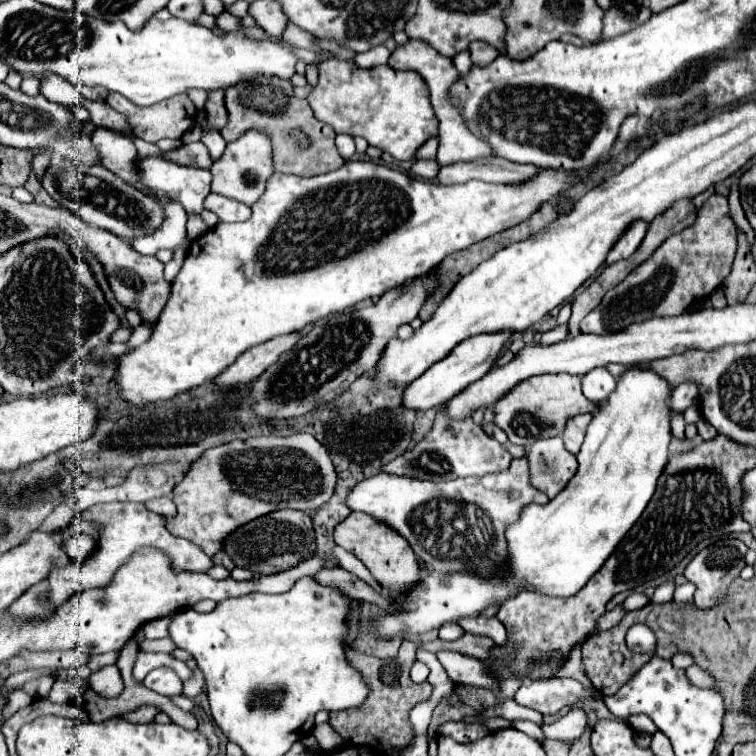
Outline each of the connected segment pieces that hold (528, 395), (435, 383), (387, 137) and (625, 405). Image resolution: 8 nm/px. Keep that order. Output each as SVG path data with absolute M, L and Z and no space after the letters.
M555 373L555 375L535 375L517 383L509 393L505 393L493 407L493 423L505 431L507 439L515 445L529 447L535 439L559 437L565 429L565 419L577 413L595 413L597 407L589 405L581 393L581 377Z
M513 331L485 333L481 337L469 337L469 341L461 341L461 345L457 345L457 349L453 349L453 353L449 353L449 357L445 357L445 361L439 361L437 365L433 365L429 369L429 373L425 373L425 377L417 377L417 381L413 381L407 387L405 405L409 405L409 409L425 411L425 409L437 407L437 405L449 401L451 397L455 397L457 393L461 393L467 385L481 379L493 367L495 359L499 357L503 345L509 341L511 333Z
M325 59L321 63L319 83L307 95L315 117L335 129L335 133L359 135L369 141L371 147L389 153L399 161L407 161L415 157L415 151L431 137L437 135L437 117L433 113L429 101L429 87L417 71L395 71L389 65L377 65L371 69L361 69L353 61L339 61L339 59Z
M629 367L619 379L615 393L599 407L593 415L593 421L587 427L585 443L577 455L579 469L573 479L567 483L563 493L551 499L547 505L527 505L521 513L521 519L507 529L507 545L509 545L509 571L505 577L479 579L469 573L453 573L447 577L427 575L423 579L423 587L417 587L413 597L405 597L403 605L415 605L411 611L399 611L375 621L375 633L381 637L395 637L397 633L425 633L431 629L439 629L443 623L457 623L459 617L477 617L491 603L503 603L511 595L521 591L539 591L551 597L569 597L575 595L607 561L617 543L625 537L625 533L633 527L633 523L641 517L649 499L655 493L655 485L659 475L667 465L667 447L671 441L671 385L659 377L649 367Z

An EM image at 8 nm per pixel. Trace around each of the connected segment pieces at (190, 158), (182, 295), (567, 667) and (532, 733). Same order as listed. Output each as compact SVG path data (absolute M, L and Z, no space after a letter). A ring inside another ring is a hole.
M201 141L173 149L165 153L165 157L169 157L171 161L177 161L179 165L191 165L191 167L203 167L203 169L209 169L209 165L213 163L207 147Z
M347 161L339 169L329 171L325 175L317 175L317 177L297 177L297 175L275 173L269 179L267 191L251 207L253 209L251 219L247 219L245 223L229 223L229 225L223 225L223 227L215 227L213 231L207 231L205 235L199 235L191 243L191 247L187 251L187 257L185 257L185 263L183 263L183 267L179 269L177 277L171 283L171 297L169 297L169 301L167 301L167 305L165 305L149 341L121 357L121 363L117 367L117 373L115 373L113 381L117 383L117 387L121 391L121 397L125 397L127 401L133 401L133 403L149 403L149 401L169 399L169 397L175 397L177 393L185 393L185 389L193 389L197 385L203 385L205 381L213 381L219 373L223 373L247 349L251 349L259 343L265 343L265 341L269 341L277 335L301 331L309 323L315 323L317 319L327 317L331 313L341 313L347 307L353 307L355 303L359 303L363 299L381 297L385 291L403 285L407 279L423 277L435 265L439 265L447 255L463 251L469 245L473 245L473 243L477 243L485 237L491 237L495 233L511 229L513 225L519 225L521 221L529 219L533 213L537 213L537 209L543 203L557 199L569 185L575 185L577 179L583 179L583 175L579 177L577 173L569 173L569 171L541 169L541 171L537 171L535 177L531 177L531 181L517 183L517 185L495 185L495 183L483 183L483 181L469 181L469 183L463 183L463 185L439 185L439 183L425 183L425 181L411 179L409 175L405 175L397 169L389 169L385 165L375 165L371 161Z
M581 641L571 649L567 661L563 663L563 667L561 667L555 675L557 675L557 677L565 677L565 675L567 675L567 677L573 677L573 679L577 679L579 683L582 683L585 688L593 688L592 683L587 675L585 675L585 671L583 671L583 663L581 663Z
M513 721L513 729L519 729L523 731L525 735L537 739L537 741L543 741L543 733L541 733L541 727L537 723L531 723L531 721Z

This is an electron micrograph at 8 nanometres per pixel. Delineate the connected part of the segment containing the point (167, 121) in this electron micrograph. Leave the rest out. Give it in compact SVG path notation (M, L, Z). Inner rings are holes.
M109 91L107 95L107 105L111 105L117 113L125 115L127 117L127 123L129 127L133 129L133 133L149 143L157 143L159 139L163 137L171 137L171 139L181 139L183 133L193 125L193 121L197 119L197 109L195 105L191 103L191 99L187 95L175 95L175 97L169 97L157 105L151 105L151 107L137 107L133 105L129 99L121 97L119 93L113 93Z

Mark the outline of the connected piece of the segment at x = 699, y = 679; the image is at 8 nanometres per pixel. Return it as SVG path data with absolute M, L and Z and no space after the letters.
M691 665L685 669L685 675L687 679L697 685L697 687L711 687L713 685L713 677L709 677L705 671L701 671L697 665Z

